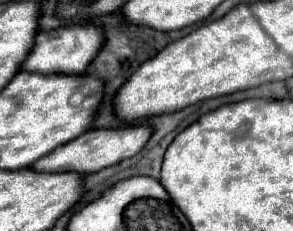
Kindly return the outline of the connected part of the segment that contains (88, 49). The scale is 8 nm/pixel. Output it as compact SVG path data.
M92 23L64 25L58 29L42 31L42 33L38 33L30 55L22 63L22 69L40 71L40 73L84 73L86 67L90 65L90 61L94 59L94 53L98 53L98 49L102 49L102 41L106 41L104 29L98 25L92 25Z

